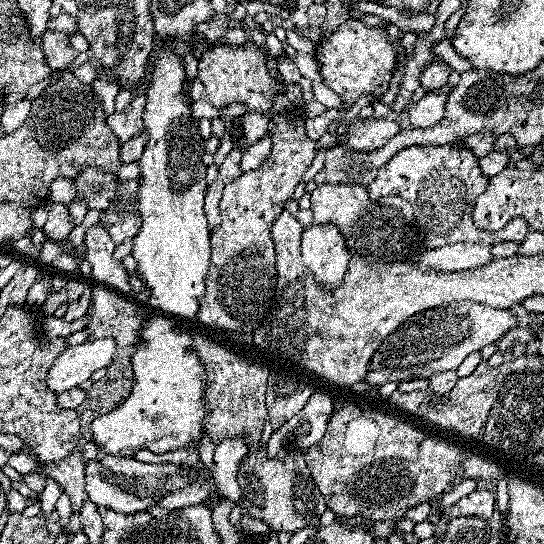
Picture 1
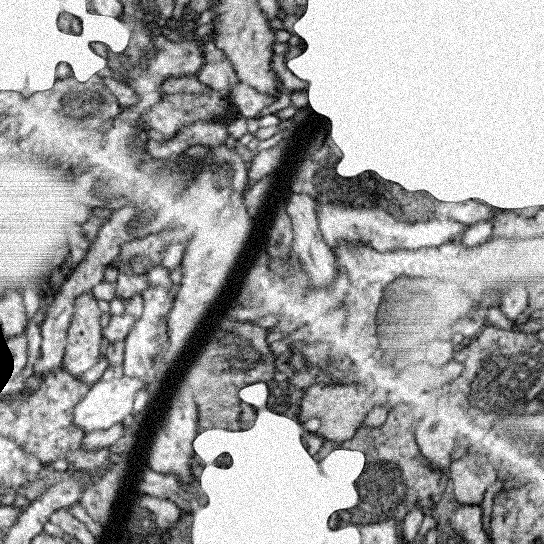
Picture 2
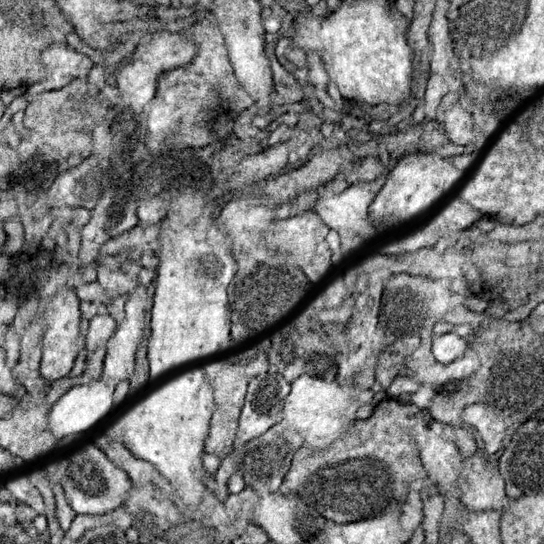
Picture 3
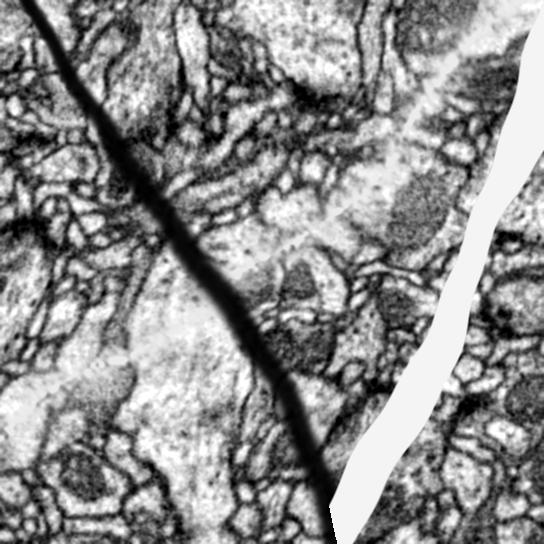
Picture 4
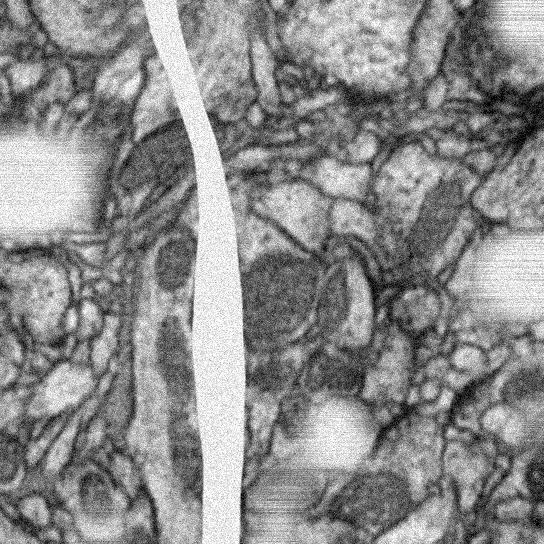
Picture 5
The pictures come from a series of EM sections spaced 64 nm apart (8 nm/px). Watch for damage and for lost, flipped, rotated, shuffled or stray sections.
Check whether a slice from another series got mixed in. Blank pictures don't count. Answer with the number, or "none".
none

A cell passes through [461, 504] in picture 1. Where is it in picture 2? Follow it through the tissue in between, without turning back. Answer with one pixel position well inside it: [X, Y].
[466, 522]

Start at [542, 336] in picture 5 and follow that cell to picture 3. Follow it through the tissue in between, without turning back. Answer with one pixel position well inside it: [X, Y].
[543, 326]

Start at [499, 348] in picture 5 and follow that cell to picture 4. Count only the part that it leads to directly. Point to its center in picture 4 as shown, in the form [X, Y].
[493, 376]

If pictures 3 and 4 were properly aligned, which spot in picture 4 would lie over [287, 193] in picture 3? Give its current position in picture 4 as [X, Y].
[234, 195]

